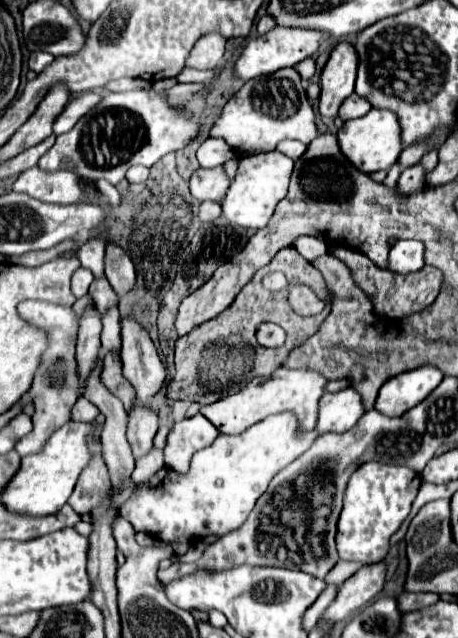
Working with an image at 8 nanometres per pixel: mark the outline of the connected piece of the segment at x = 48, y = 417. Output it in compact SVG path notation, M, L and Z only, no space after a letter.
M28 300L28 302L20 304L20 312L24 318L28 318L28 322L42 326L50 334L50 350L46 350L46 354L42 356L42 366L38 366L38 374L34 376L32 388L28 392L36 406L36 414L32 416L34 428L30 434L26 434L26 438L22 438L16 444L16 452L20 454L20 458L24 458L24 456L40 452L44 448L46 440L50 438L50 434L54 434L62 424L66 424L70 420L70 408L74 406L74 402L78 398L76 388L74 388L74 382L76 382L74 342L76 342L76 334L78 334L78 324L76 324L76 316L70 306Z

